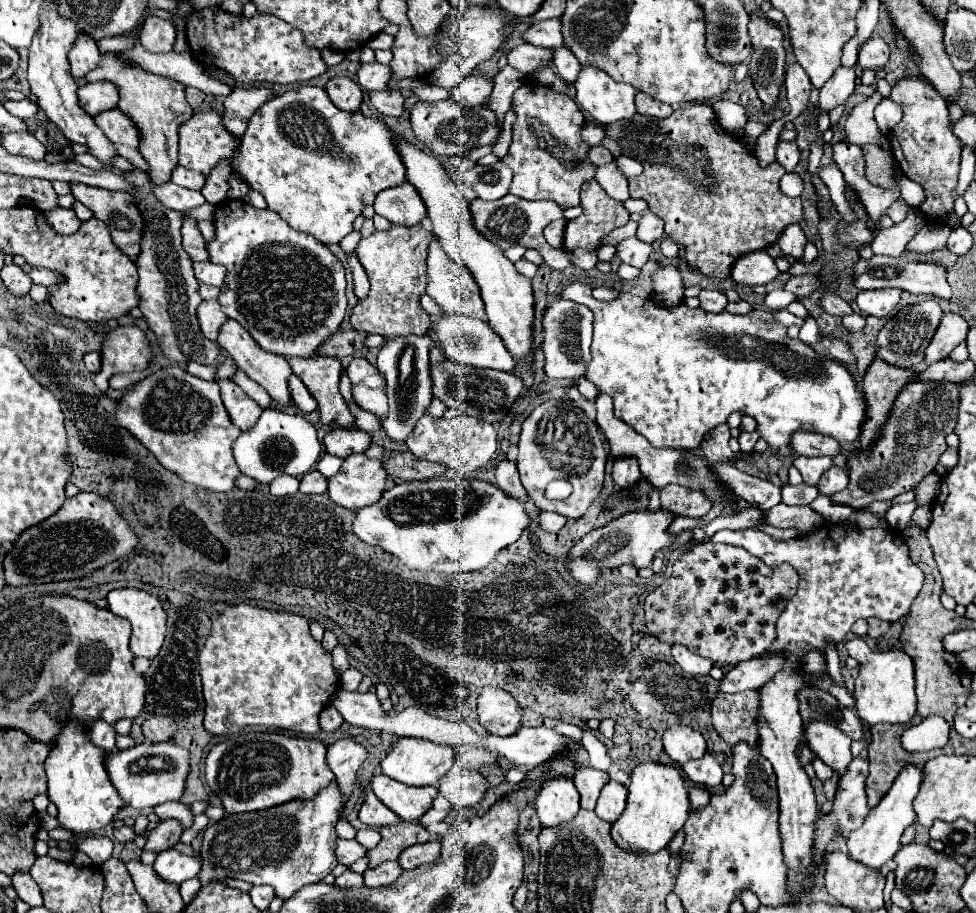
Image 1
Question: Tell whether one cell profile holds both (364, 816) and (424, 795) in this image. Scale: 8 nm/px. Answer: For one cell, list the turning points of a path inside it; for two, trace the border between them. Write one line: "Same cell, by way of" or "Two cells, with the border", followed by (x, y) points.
Two cells, with the border (370, 783), (372, 793), (375, 793), (375, 796), (389, 810), (395, 812), (402, 821)

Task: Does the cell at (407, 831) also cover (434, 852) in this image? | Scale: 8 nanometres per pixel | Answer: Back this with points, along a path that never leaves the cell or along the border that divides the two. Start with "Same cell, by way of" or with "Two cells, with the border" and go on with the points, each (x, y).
Two cells, with the border (396, 861), (399, 859), (399, 854), (405, 851), (405, 848), (411, 847), (412, 845), (416, 844), (440, 841)

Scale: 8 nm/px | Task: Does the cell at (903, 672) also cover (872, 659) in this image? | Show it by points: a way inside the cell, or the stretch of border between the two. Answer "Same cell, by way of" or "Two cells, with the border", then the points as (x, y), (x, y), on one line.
Same cell, by way of (902, 667)

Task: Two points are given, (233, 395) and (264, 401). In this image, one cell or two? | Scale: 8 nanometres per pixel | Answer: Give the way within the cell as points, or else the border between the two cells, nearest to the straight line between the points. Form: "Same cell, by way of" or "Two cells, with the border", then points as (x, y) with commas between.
Two cells, with the border (232, 379), (264, 411)

